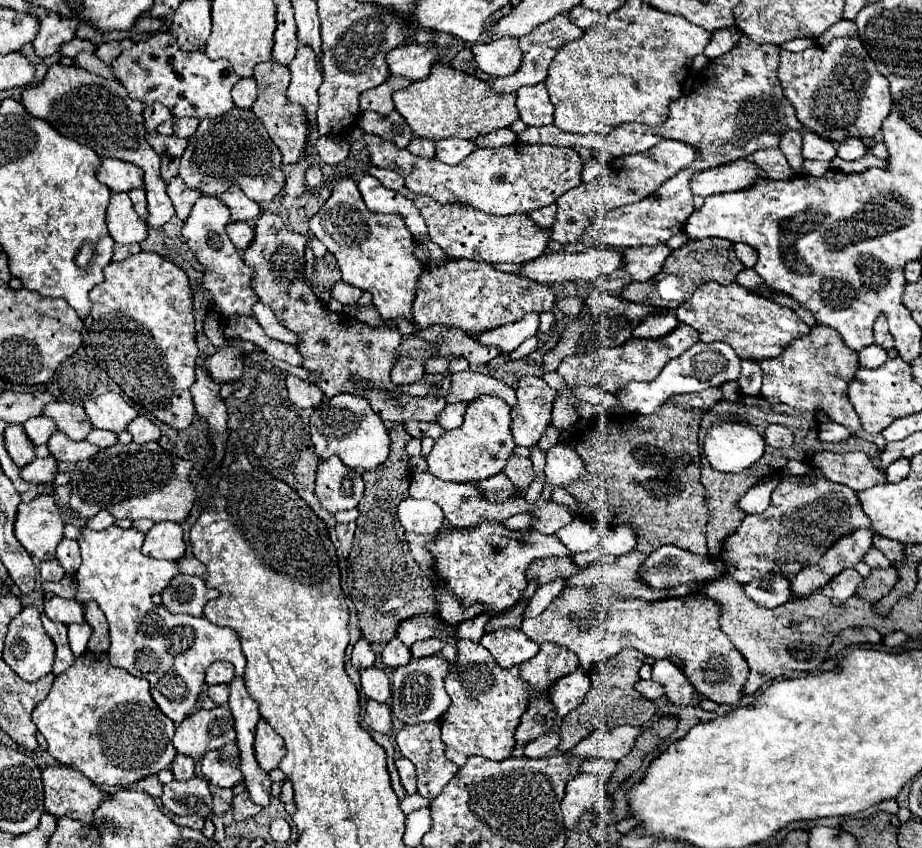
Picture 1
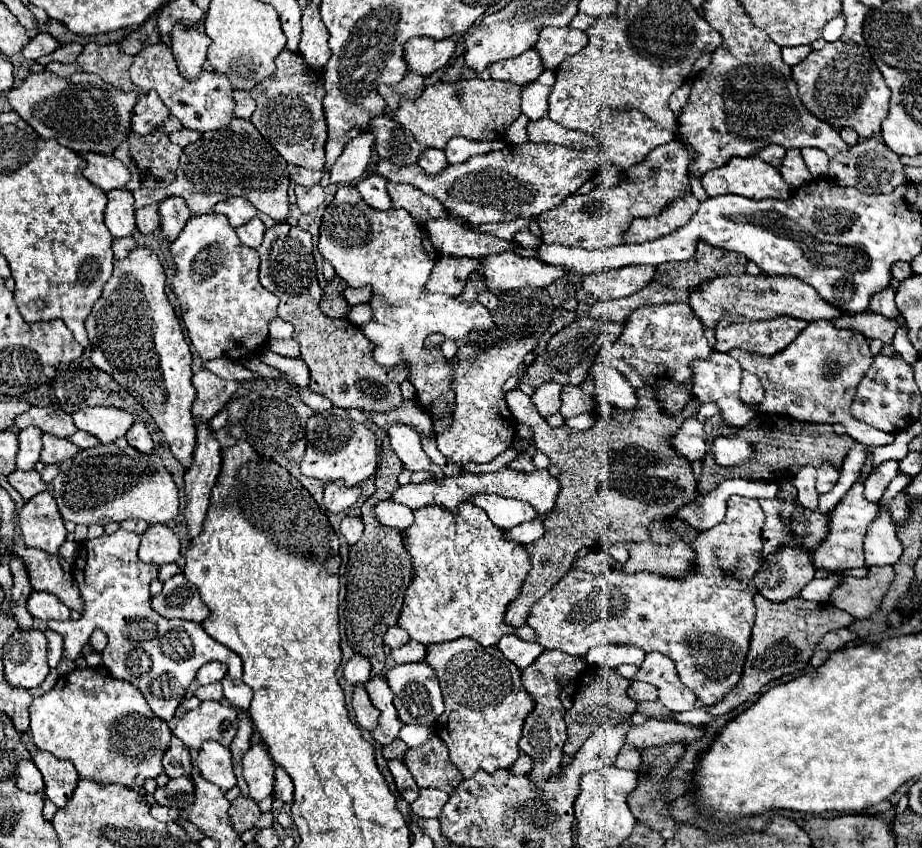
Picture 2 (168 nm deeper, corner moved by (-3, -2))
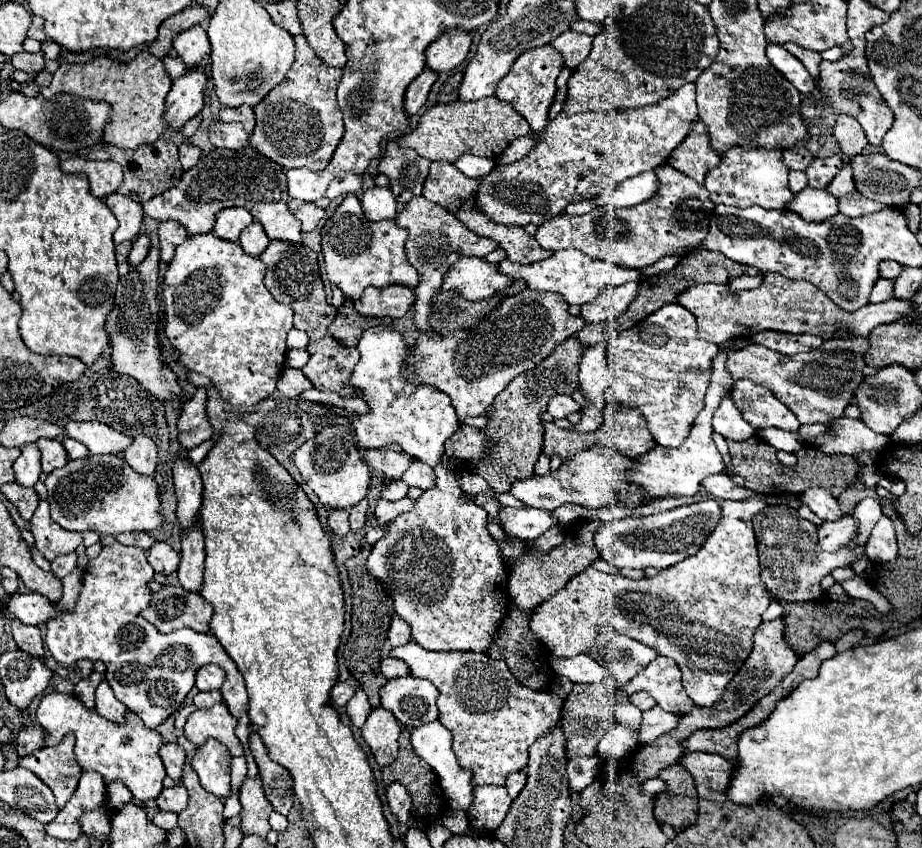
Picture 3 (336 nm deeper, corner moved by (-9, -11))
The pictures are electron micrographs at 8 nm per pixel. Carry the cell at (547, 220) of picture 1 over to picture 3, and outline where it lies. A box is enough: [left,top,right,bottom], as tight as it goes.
[395,196,499,336]

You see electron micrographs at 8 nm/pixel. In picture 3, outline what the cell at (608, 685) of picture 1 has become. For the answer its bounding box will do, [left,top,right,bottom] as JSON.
[561,683,617,758]

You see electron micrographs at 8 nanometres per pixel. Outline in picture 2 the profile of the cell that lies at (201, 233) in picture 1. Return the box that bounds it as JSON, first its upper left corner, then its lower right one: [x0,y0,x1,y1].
[169,215,279,361]

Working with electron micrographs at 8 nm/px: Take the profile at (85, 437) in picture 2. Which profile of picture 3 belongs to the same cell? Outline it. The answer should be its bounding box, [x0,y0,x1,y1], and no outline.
[63,438,89,460]

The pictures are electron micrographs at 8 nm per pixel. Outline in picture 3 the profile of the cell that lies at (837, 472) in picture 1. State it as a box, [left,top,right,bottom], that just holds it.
[801,488,841,520]

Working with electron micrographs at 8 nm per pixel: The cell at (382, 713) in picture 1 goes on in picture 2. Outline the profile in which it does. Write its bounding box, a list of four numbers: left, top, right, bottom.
[351,685,379,729]

